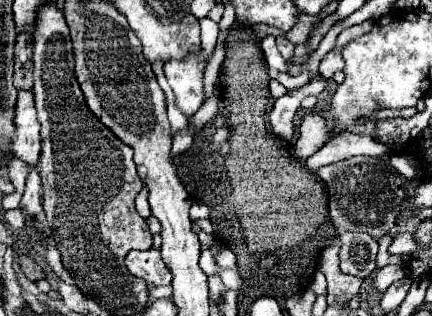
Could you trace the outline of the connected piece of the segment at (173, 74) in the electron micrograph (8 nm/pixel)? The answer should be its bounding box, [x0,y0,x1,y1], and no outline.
[165,50,205,116]

